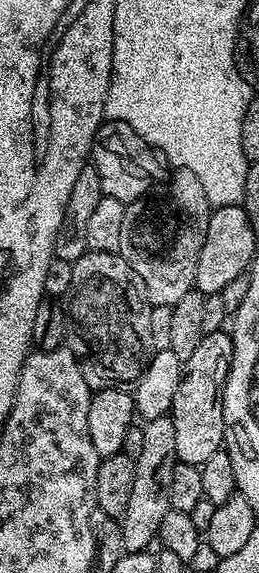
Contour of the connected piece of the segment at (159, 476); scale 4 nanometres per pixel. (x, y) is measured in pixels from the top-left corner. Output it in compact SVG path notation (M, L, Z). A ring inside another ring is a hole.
M171 417L158 418L143 426L145 441L141 456L135 458L133 476L133 496L129 496L129 508L125 508L121 525L123 528L123 548L127 552L143 552L147 545L158 539L161 520L165 512L172 510L169 500L169 484L173 484L173 468L176 464L177 444Z

